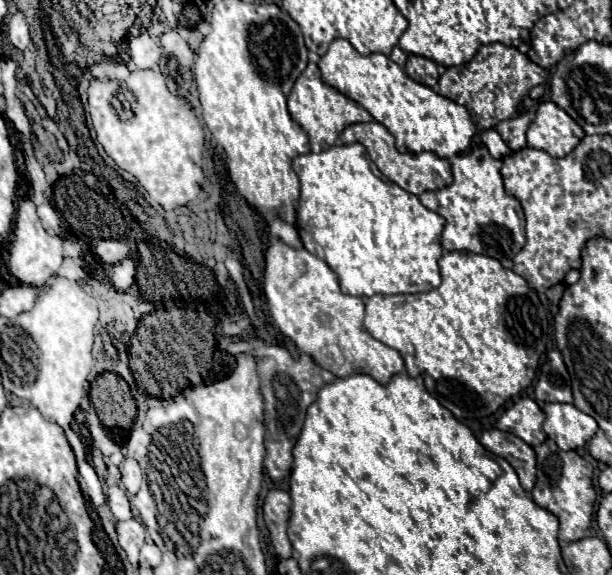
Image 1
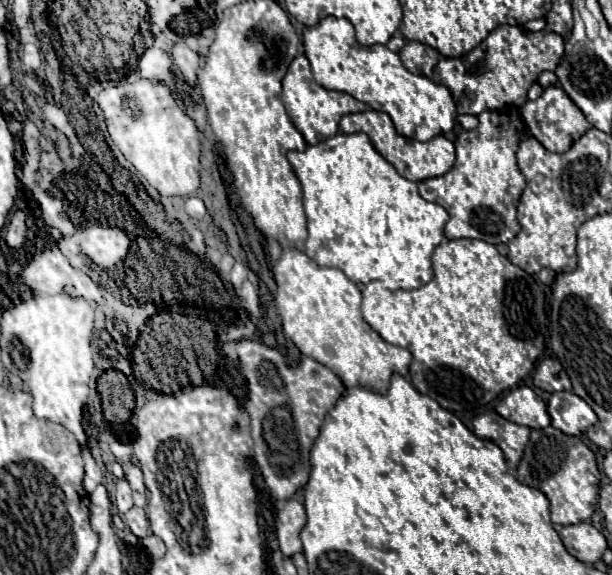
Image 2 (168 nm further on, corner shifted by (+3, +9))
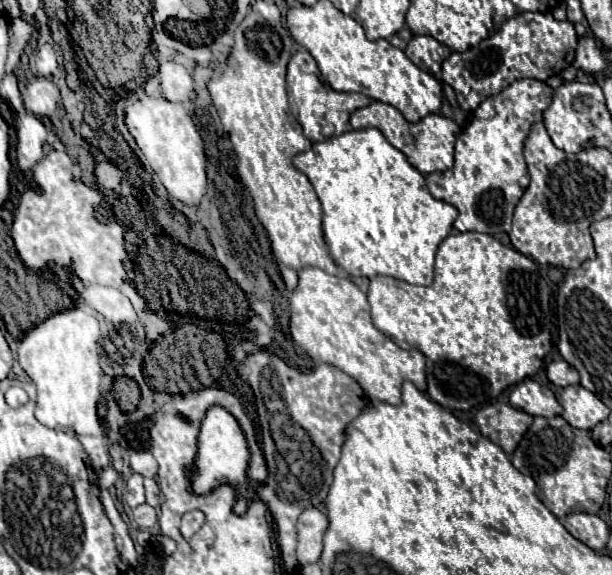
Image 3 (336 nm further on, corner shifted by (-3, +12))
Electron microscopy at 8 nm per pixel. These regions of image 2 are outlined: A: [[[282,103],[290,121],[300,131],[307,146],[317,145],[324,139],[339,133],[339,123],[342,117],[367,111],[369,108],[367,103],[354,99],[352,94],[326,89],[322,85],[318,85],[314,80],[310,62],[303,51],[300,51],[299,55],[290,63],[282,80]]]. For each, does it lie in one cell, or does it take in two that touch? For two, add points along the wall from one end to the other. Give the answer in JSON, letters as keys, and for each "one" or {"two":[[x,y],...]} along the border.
{"A":"one"}

